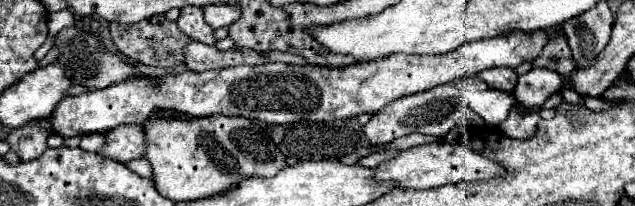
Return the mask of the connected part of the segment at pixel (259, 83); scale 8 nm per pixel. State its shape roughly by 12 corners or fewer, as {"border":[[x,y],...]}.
{"border":[[546,32],[444,56],[234,66],[66,96],[62,138],[156,110],[268,124],[332,122],[532,62]]}

